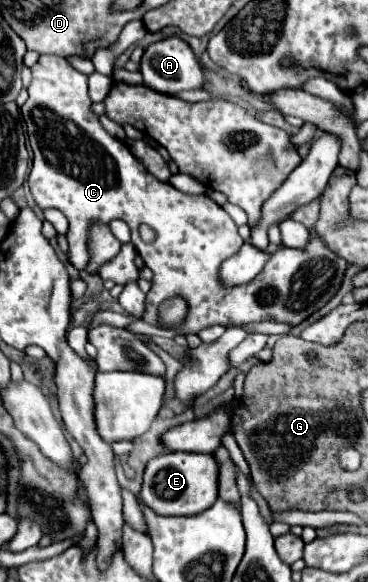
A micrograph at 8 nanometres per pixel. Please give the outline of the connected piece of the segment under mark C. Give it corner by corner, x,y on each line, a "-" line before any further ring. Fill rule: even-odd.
40,55
38,63
32,67
32,83
28,87
28,95
30,97
20,111
26,121
28,140
33,151
27,182
36,205
40,209
58,209
66,215
70,223
68,261
80,271
88,263
86,237
88,237
90,219
100,219
102,223
122,219
128,223
136,251
142,255
146,267
154,271
152,289
146,295
146,315
144,315
146,323
160,325
160,315
158,315
160,301
166,301
166,297
184,297
184,301
188,301
188,317
184,317
184,325
176,325
174,329
184,335
200,333
202,329
214,327
214,325
228,327
228,325
248,325
248,323
260,323
260,321
282,321
282,323
298,325
308,315
324,307
330,301
330,297
338,291
344,269
346,269
346,261
334,255
314,235
310,239
310,245
306,245
304,249
284,247
272,253
266,267
248,285
236,285
236,289
224,289
224,285
220,285
220,265
240,249
242,239
238,235
236,223
216,201
212,201
208,195
186,195
174,189
170,183
162,183
156,177
152,177
148,169
144,169
142,161
138,161
128,151
130,147
124,141
110,137
102,129
98,117
90,111
92,101
88,97
88,77
72,69
64,61
64,57
-
142,223
150,225
156,231
158,237
154,243
144,243
140,239
138,227

